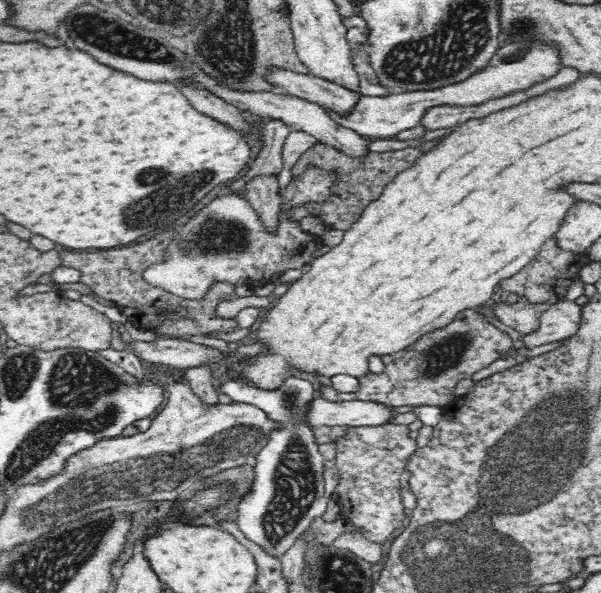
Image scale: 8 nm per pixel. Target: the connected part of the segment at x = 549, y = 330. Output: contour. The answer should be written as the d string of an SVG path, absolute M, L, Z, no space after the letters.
M567 299L557 301L542 313L536 331L521 335L523 347L532 349L546 343L565 340L575 335L580 322L580 305Z

